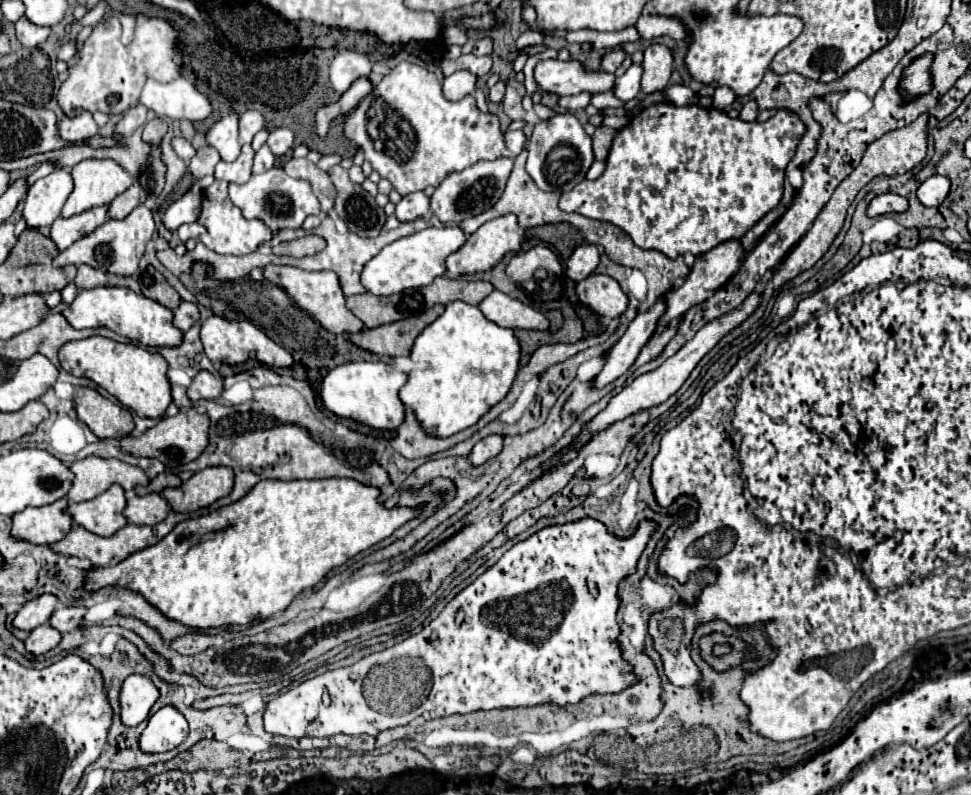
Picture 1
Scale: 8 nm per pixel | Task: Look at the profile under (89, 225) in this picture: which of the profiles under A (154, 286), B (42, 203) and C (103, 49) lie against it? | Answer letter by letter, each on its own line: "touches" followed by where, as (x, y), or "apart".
A: apart
B: touches (54, 220)
C: apart

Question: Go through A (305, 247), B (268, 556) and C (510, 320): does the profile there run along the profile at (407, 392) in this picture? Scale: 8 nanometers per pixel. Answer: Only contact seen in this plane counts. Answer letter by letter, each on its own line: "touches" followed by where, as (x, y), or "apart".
A: apart
B: apart
C: touches (492, 321)

